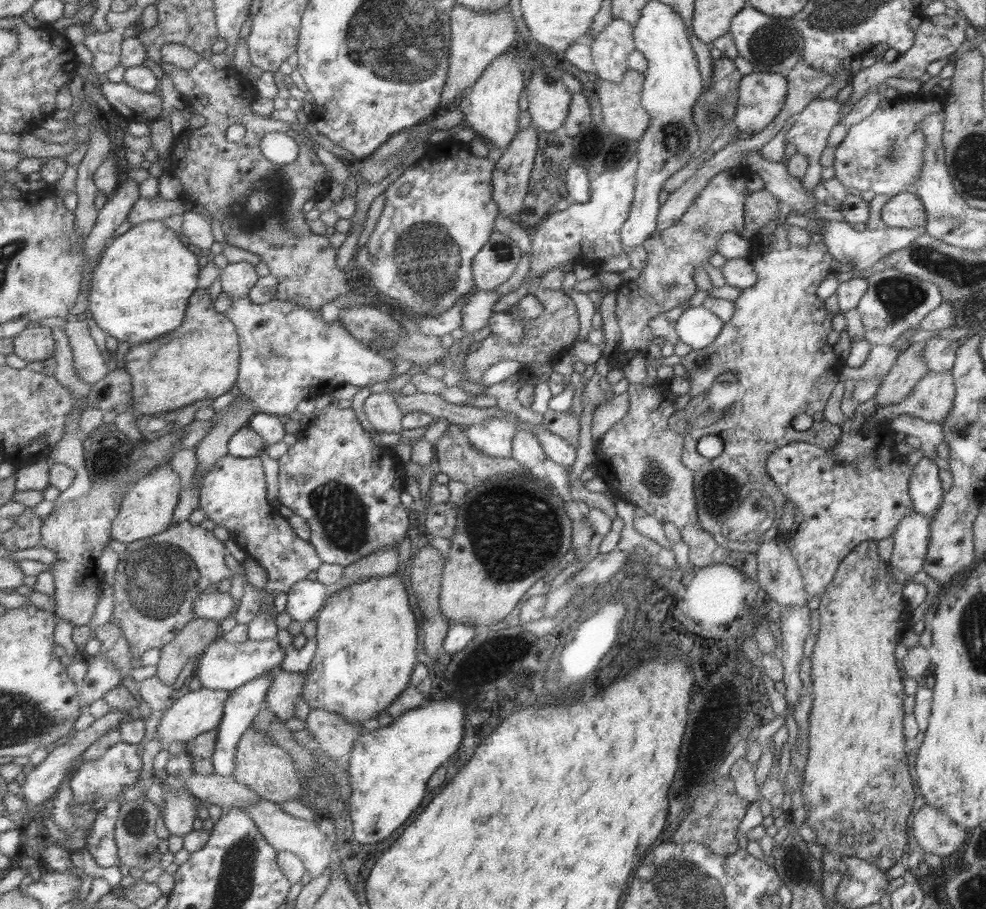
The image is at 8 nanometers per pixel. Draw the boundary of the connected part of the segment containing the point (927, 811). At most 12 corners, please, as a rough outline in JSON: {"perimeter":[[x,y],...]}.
{"perimeter":[[925,803],[911,822],[919,846],[939,857],[968,832]]}

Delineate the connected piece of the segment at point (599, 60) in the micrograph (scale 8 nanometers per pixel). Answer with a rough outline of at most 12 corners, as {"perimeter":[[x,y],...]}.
{"perimeter":[[611,19],[590,44],[596,82],[621,82],[632,24]]}

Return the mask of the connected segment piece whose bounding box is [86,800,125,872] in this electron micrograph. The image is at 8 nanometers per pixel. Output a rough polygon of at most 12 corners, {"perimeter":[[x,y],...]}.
{"perimeter":[[109,801],[89,830],[86,848],[98,866],[125,872],[116,841],[122,803]]}

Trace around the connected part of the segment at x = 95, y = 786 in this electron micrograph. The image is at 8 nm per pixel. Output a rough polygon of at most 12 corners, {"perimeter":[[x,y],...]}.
{"perimeter":[[119,742],[79,763],[72,799],[122,794],[143,770],[137,746]]}

